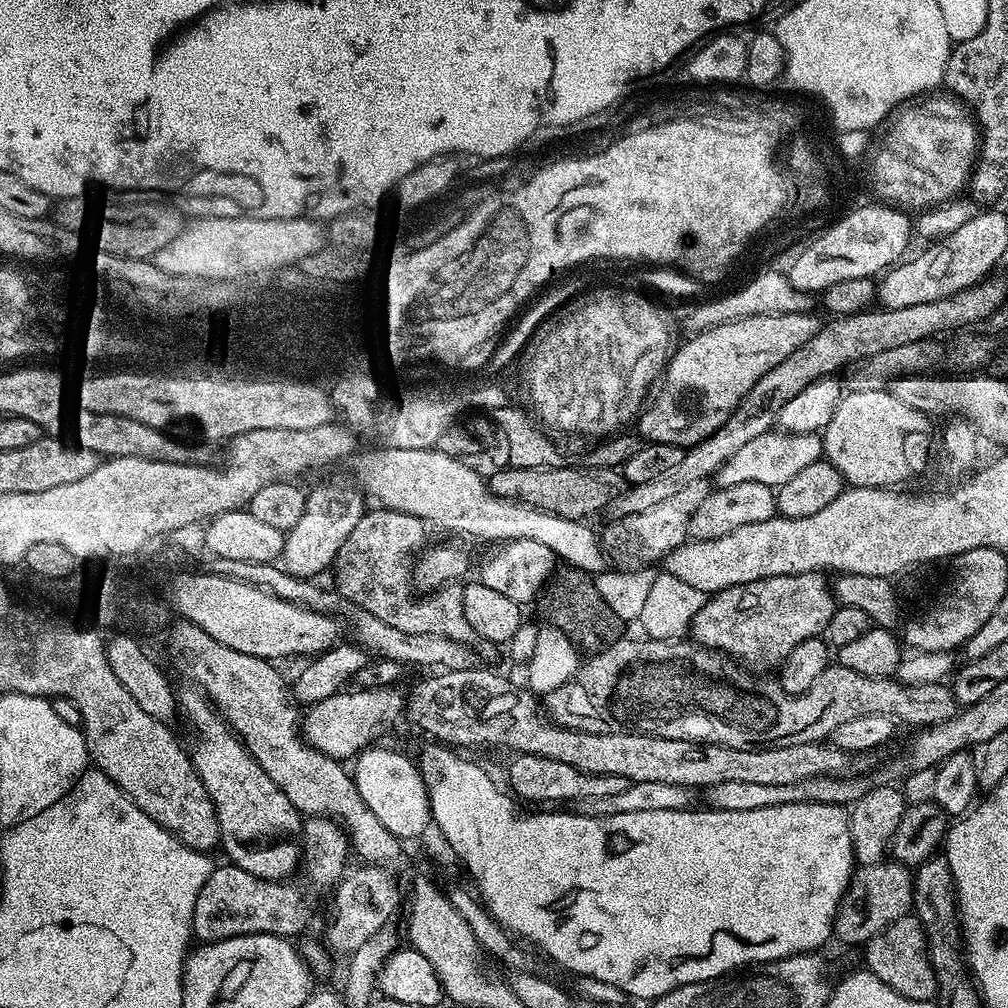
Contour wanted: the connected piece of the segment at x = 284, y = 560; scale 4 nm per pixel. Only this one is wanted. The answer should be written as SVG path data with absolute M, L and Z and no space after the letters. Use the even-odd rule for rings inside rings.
M320 484L309 489L305 495L304 508L301 518L285 535L284 548L280 557L281 567L291 576L305 579L316 578L320 572L335 563L338 550L350 536L354 527L364 517L365 497L357 487L344 484Z

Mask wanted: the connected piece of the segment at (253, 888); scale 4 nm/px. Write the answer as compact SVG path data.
M310 816L302 824L302 873L301 880L267 880L258 878L237 864L224 862L224 865L213 867L210 878L202 886L202 894L198 894L198 902L194 902L194 918L192 934L197 941L211 942L225 940L246 934L274 934L285 938L296 938L296 935L312 920L312 911L316 908L316 896L323 892L331 893L336 885L344 879L349 867L350 841L347 832L328 816Z

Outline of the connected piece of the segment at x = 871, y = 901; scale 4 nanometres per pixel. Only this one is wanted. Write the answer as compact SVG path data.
M885 862L883 864L865 864L855 869L852 882L849 884L846 894L842 898L840 908L836 912L834 936L844 944L857 944L863 946L868 943L874 934L886 930L898 918L909 915L912 912L912 877L913 873L903 864Z

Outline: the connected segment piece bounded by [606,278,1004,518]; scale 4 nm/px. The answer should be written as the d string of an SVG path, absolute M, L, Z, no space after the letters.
M985 279L958 294L950 294L950 298L938 298L938 302L906 306L903 310L893 308L884 308L879 310L880 312L865 310L829 319L829 324L825 323L814 338L810 338L810 342L794 350L790 358L778 362L774 370L762 374L762 378L754 382L746 398L742 398L734 414L730 414L730 418L726 418L726 422L722 422L722 426L718 426L718 430L714 430L710 438L692 445L685 451L682 462L676 463L659 478L654 478L654 482L631 485L608 505L607 515L619 518L630 514L642 514L642 510L650 510L654 506L659 506L666 498L671 498L673 494L679 494L685 486L715 477L716 471L730 458L734 458L735 452L746 446L746 442L758 438L758 434L773 431L778 414L782 414L786 402L790 402L794 394L806 390L810 382L831 377L855 360L868 359L871 355L881 353L882 350L897 349L898 346L919 340L931 341L932 336L938 332L946 332L950 328L964 328L967 324L978 323L979 320L987 321L998 312L1001 307L999 304L1004 300L1003 286L992 279Z

